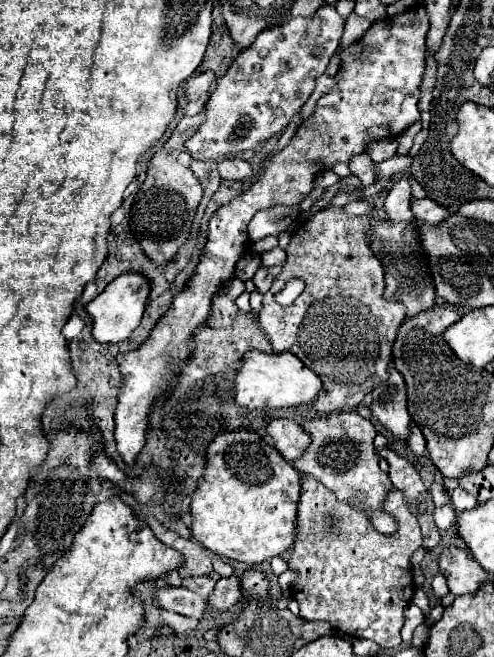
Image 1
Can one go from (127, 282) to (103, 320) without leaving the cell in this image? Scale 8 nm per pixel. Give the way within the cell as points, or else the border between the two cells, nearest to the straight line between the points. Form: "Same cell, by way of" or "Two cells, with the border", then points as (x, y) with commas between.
Same cell, by way of (114, 302)

